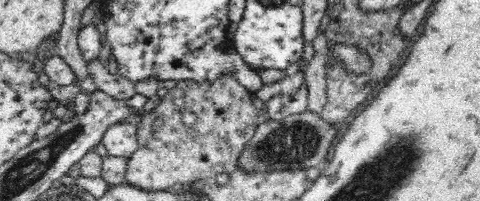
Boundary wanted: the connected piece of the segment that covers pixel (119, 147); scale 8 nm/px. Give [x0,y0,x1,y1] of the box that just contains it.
[102,120,139,158]

